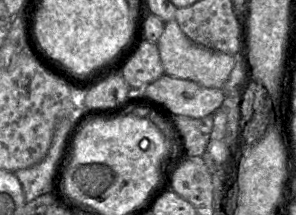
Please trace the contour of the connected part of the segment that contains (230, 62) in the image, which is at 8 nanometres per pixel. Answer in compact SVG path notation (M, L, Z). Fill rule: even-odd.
M176 20L165 23L164 31L157 41L157 46L166 75L191 80L203 87L222 89L235 66L235 55L193 43L183 33Z

